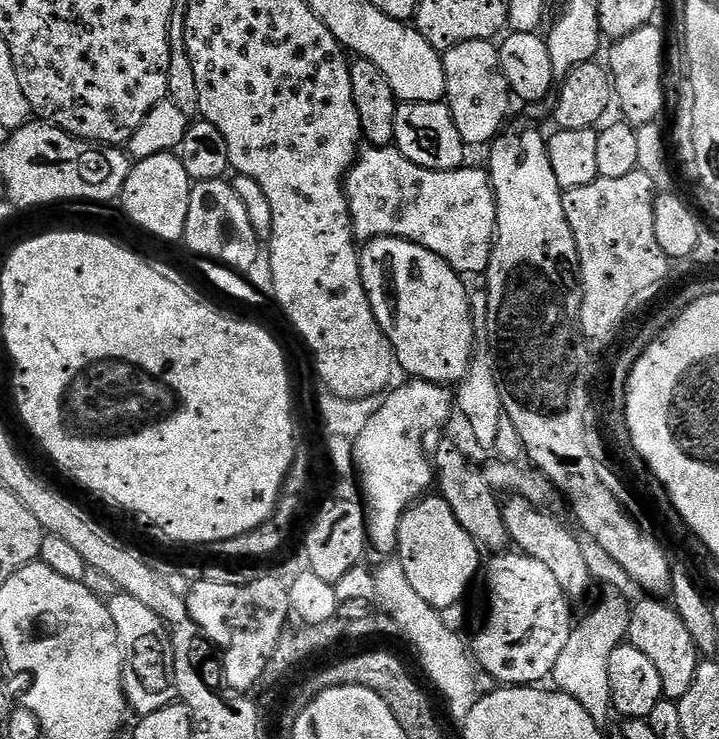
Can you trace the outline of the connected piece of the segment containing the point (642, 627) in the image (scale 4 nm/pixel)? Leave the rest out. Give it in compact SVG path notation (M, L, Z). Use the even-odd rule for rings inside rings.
M660 598L640 599L644 600L633 603L628 614L627 643L642 650L642 654L646 654L646 658L650 658L650 663L658 669L658 678L662 678L663 699L678 702L682 694L690 690L690 682L694 680L702 657L682 618L678 618L678 610L671 603Z

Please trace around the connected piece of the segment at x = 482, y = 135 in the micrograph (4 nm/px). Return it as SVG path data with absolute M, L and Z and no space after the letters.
M492 40L462 42L443 53L444 73L446 74L446 103L458 126L458 134L465 145L491 145L505 127L508 107L514 104L514 97L508 90L506 74L502 74L500 49Z

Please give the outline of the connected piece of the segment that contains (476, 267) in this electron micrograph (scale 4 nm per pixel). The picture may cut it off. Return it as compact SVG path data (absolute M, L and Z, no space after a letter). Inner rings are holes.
M395 146L386 148L361 147L360 155L356 157L355 162L352 164L352 169L348 172L348 177L344 180L344 193L348 196L348 205L350 206L350 214L352 215L352 231L355 232L357 241L367 242L374 238L382 238L383 236L402 238L403 240L414 242L434 254L438 254L438 258L442 258L456 272L478 271L487 273L488 263L492 257L492 245L496 242L496 196L492 192L492 180L488 177L487 171L483 167L468 167L461 166L449 172L435 172L434 170L423 168L414 162L410 162L410 158L403 156L400 153L400 149Z

